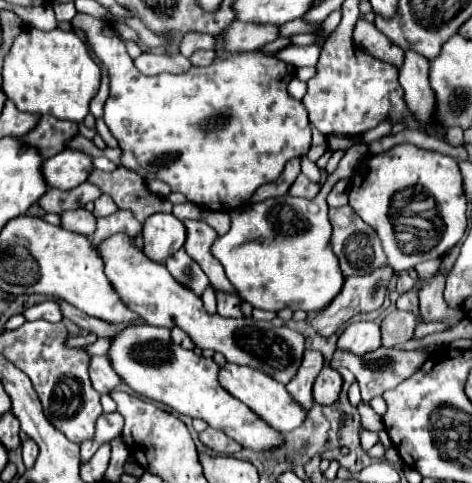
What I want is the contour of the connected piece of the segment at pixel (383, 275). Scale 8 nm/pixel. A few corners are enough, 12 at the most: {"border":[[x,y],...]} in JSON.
{"border":[[389,264],[349,276],[311,320],[319,336],[335,334],[355,314],[379,310],[393,282]]}

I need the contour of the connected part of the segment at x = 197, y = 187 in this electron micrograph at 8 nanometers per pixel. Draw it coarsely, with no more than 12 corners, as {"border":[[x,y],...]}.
{"border":[[77,14],[109,74],[121,164],[235,210],[307,154],[295,66],[225,54],[143,76]]}

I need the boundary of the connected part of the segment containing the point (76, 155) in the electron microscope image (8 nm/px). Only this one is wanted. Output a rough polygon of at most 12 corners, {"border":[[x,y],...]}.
{"border":[[63,150],[43,162],[49,188],[71,190],[87,180],[91,156]]}

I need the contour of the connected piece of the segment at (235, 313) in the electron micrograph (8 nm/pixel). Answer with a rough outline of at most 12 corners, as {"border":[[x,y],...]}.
{"border":[[217,290],[217,314],[243,318],[241,298]]}

